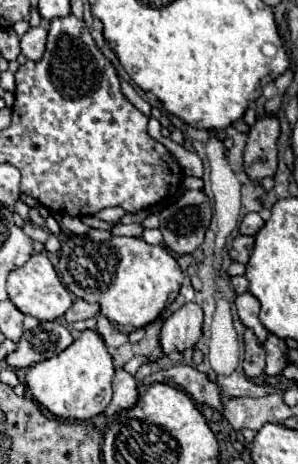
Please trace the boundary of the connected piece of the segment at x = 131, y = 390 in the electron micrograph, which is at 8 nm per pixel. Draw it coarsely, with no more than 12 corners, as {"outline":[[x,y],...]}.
{"outline":[[116,370],[108,416],[132,408],[138,398],[136,378]]}

